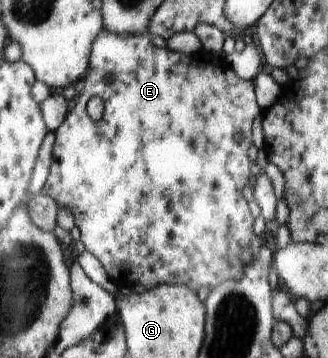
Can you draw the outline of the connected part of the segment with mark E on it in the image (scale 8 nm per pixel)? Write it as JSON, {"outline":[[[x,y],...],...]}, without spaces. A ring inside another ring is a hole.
{"outline":[[[103,28],[101,35],[93,41],[92,57],[89,60],[89,69],[83,77],[83,89],[75,97],[73,109],[67,112],[65,121],[54,131],[56,143],[53,144],[53,163],[49,172],[47,183],[44,185],[43,193],[49,195],[58,207],[69,209],[77,229],[80,231],[80,240],[85,249],[92,253],[103,265],[109,279],[120,286],[135,286],[138,283],[145,289],[155,289],[157,285],[186,285],[193,291],[199,287],[213,289],[221,285],[227,279],[238,280],[243,277],[243,265],[239,259],[239,251],[248,250],[247,243],[251,243],[251,223],[253,217],[249,213],[247,201],[241,195],[241,189],[249,181],[249,159],[247,149],[251,147],[251,125],[255,117],[261,115],[261,109],[257,105],[255,86],[253,81],[241,79],[231,64],[222,55],[208,52],[205,49],[197,53],[186,53],[169,51],[167,48],[158,48],[151,43],[151,35],[148,32],[143,35],[115,35]],[[87,97],[99,97],[105,105],[105,113],[101,121],[93,123],[83,113],[87,105]]]}

